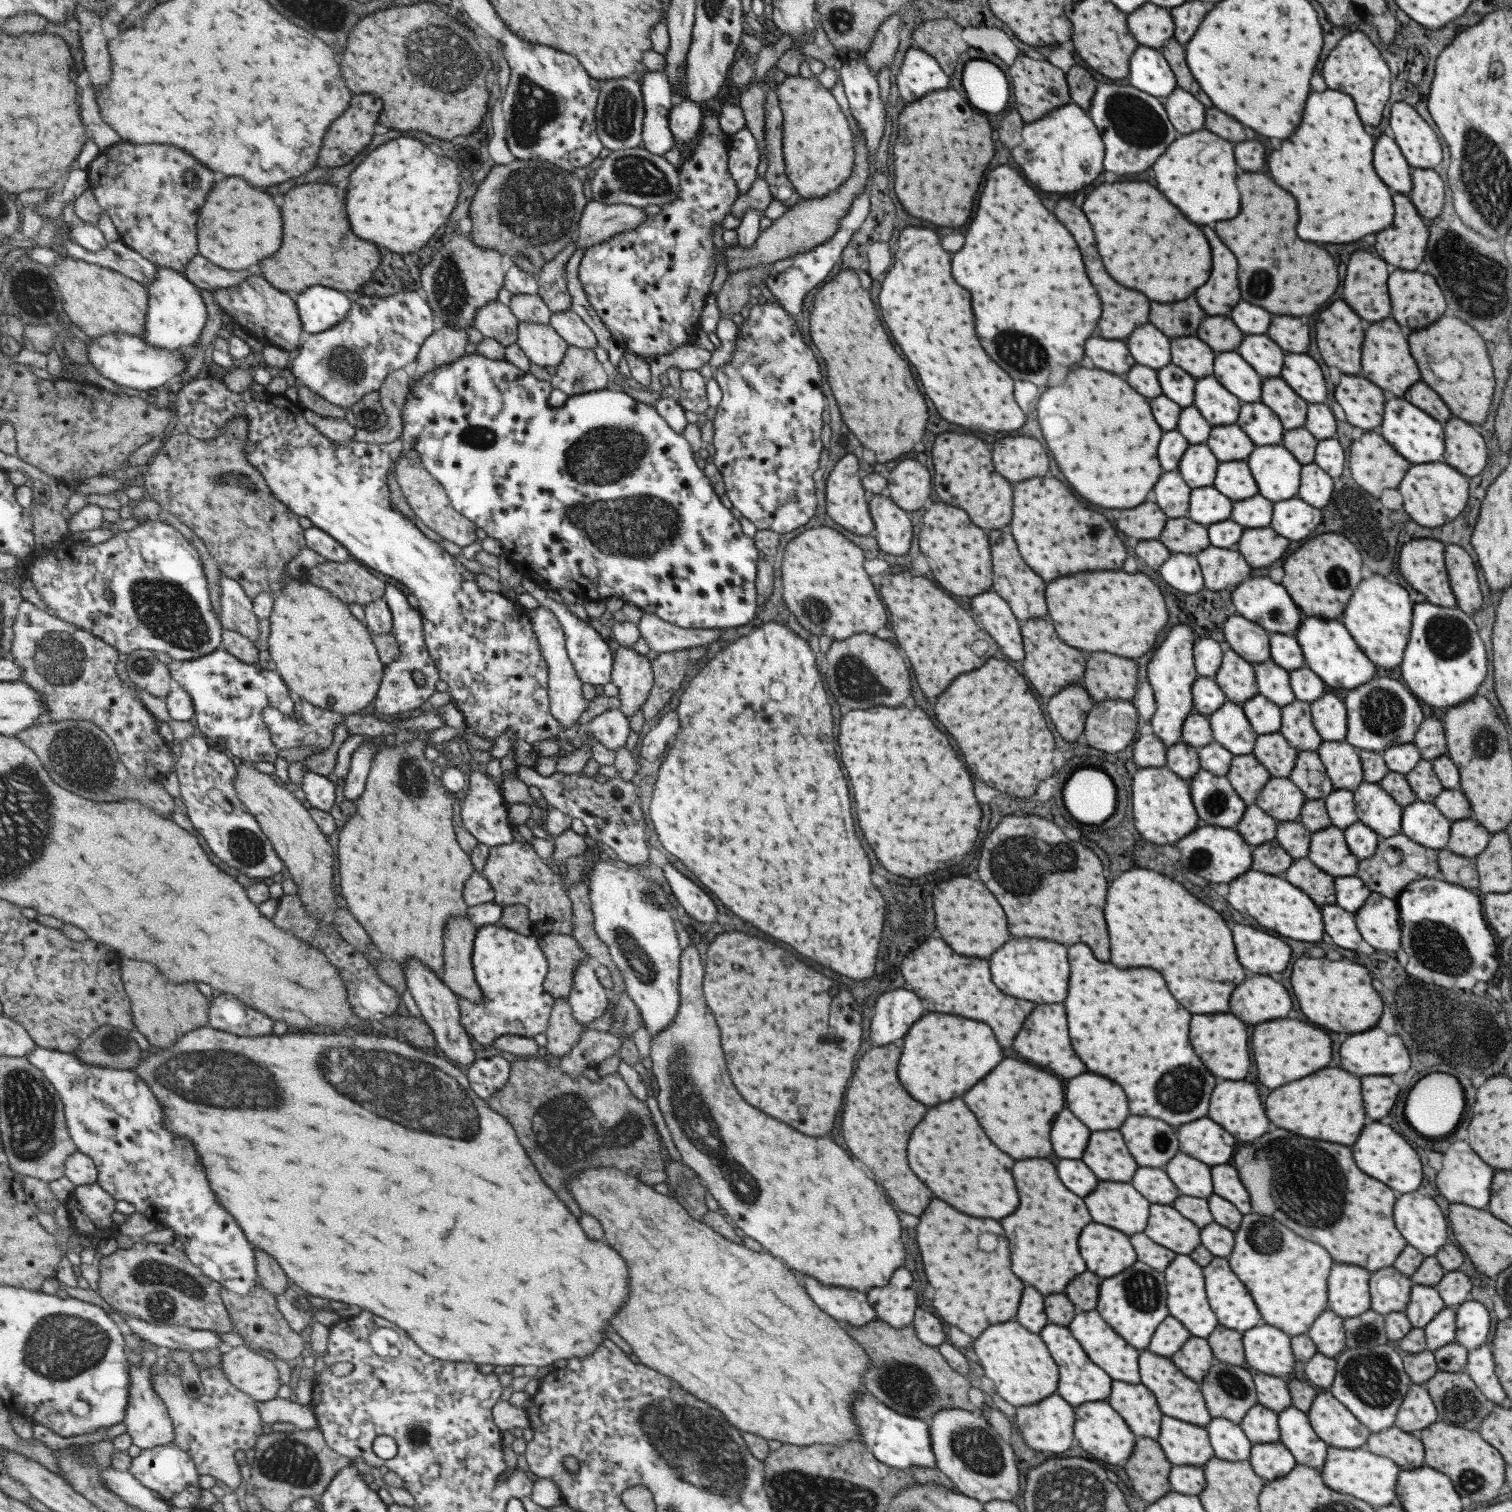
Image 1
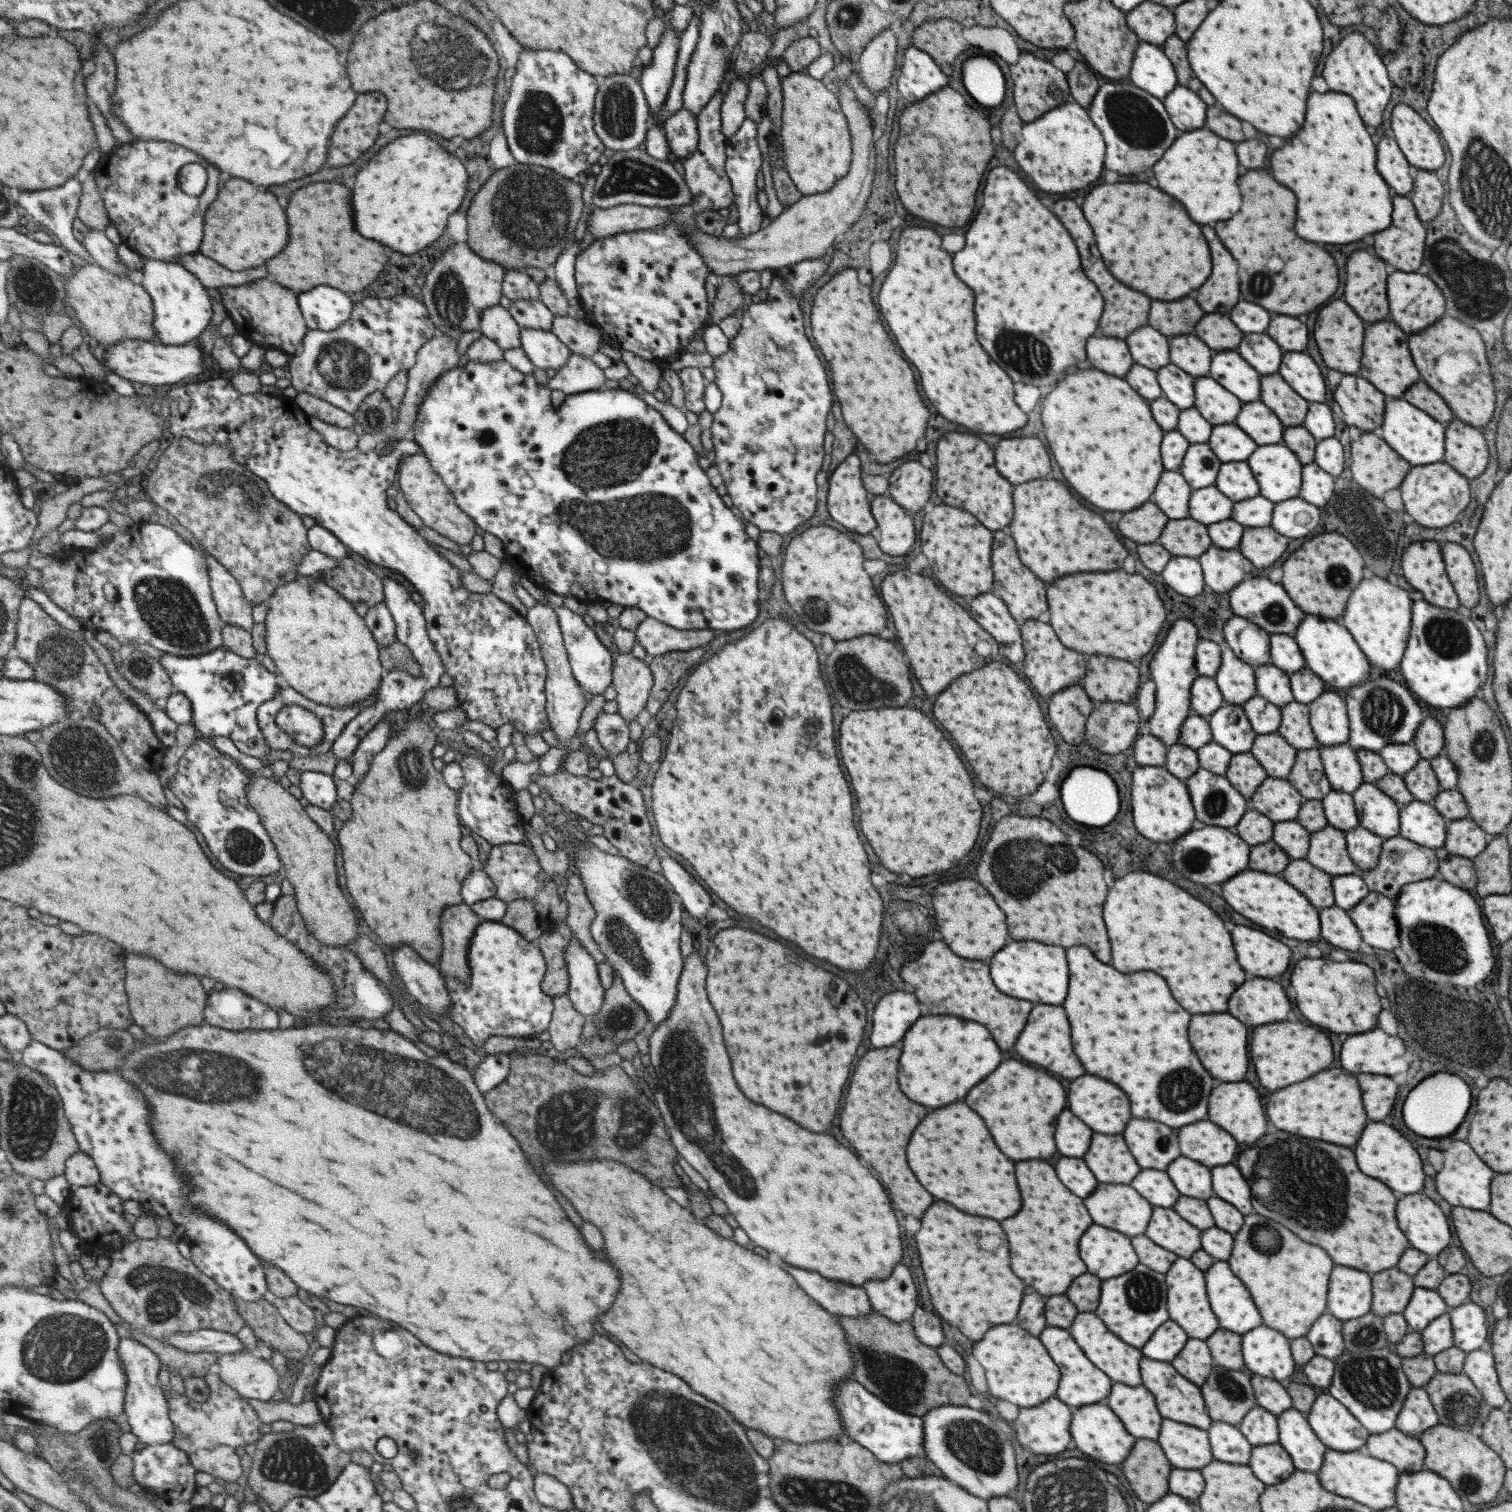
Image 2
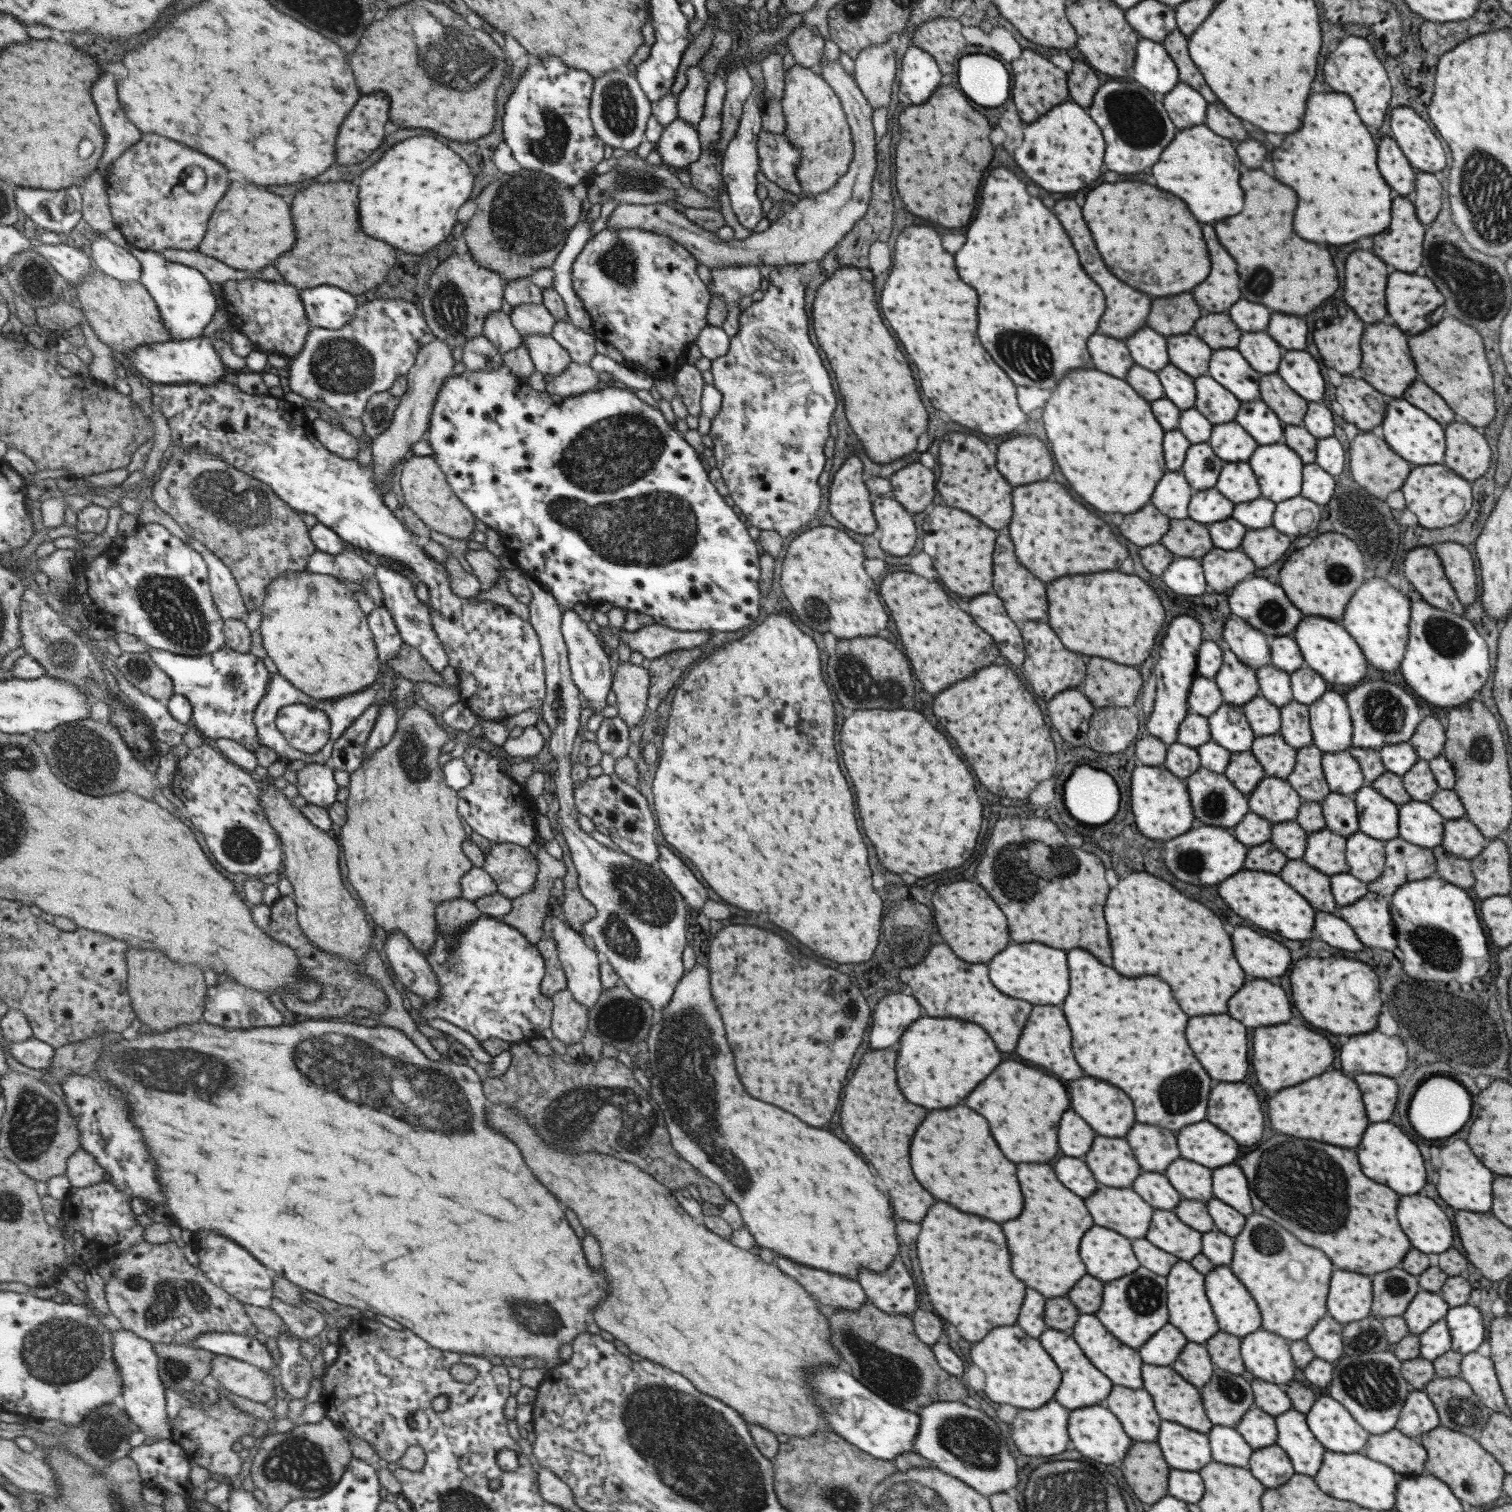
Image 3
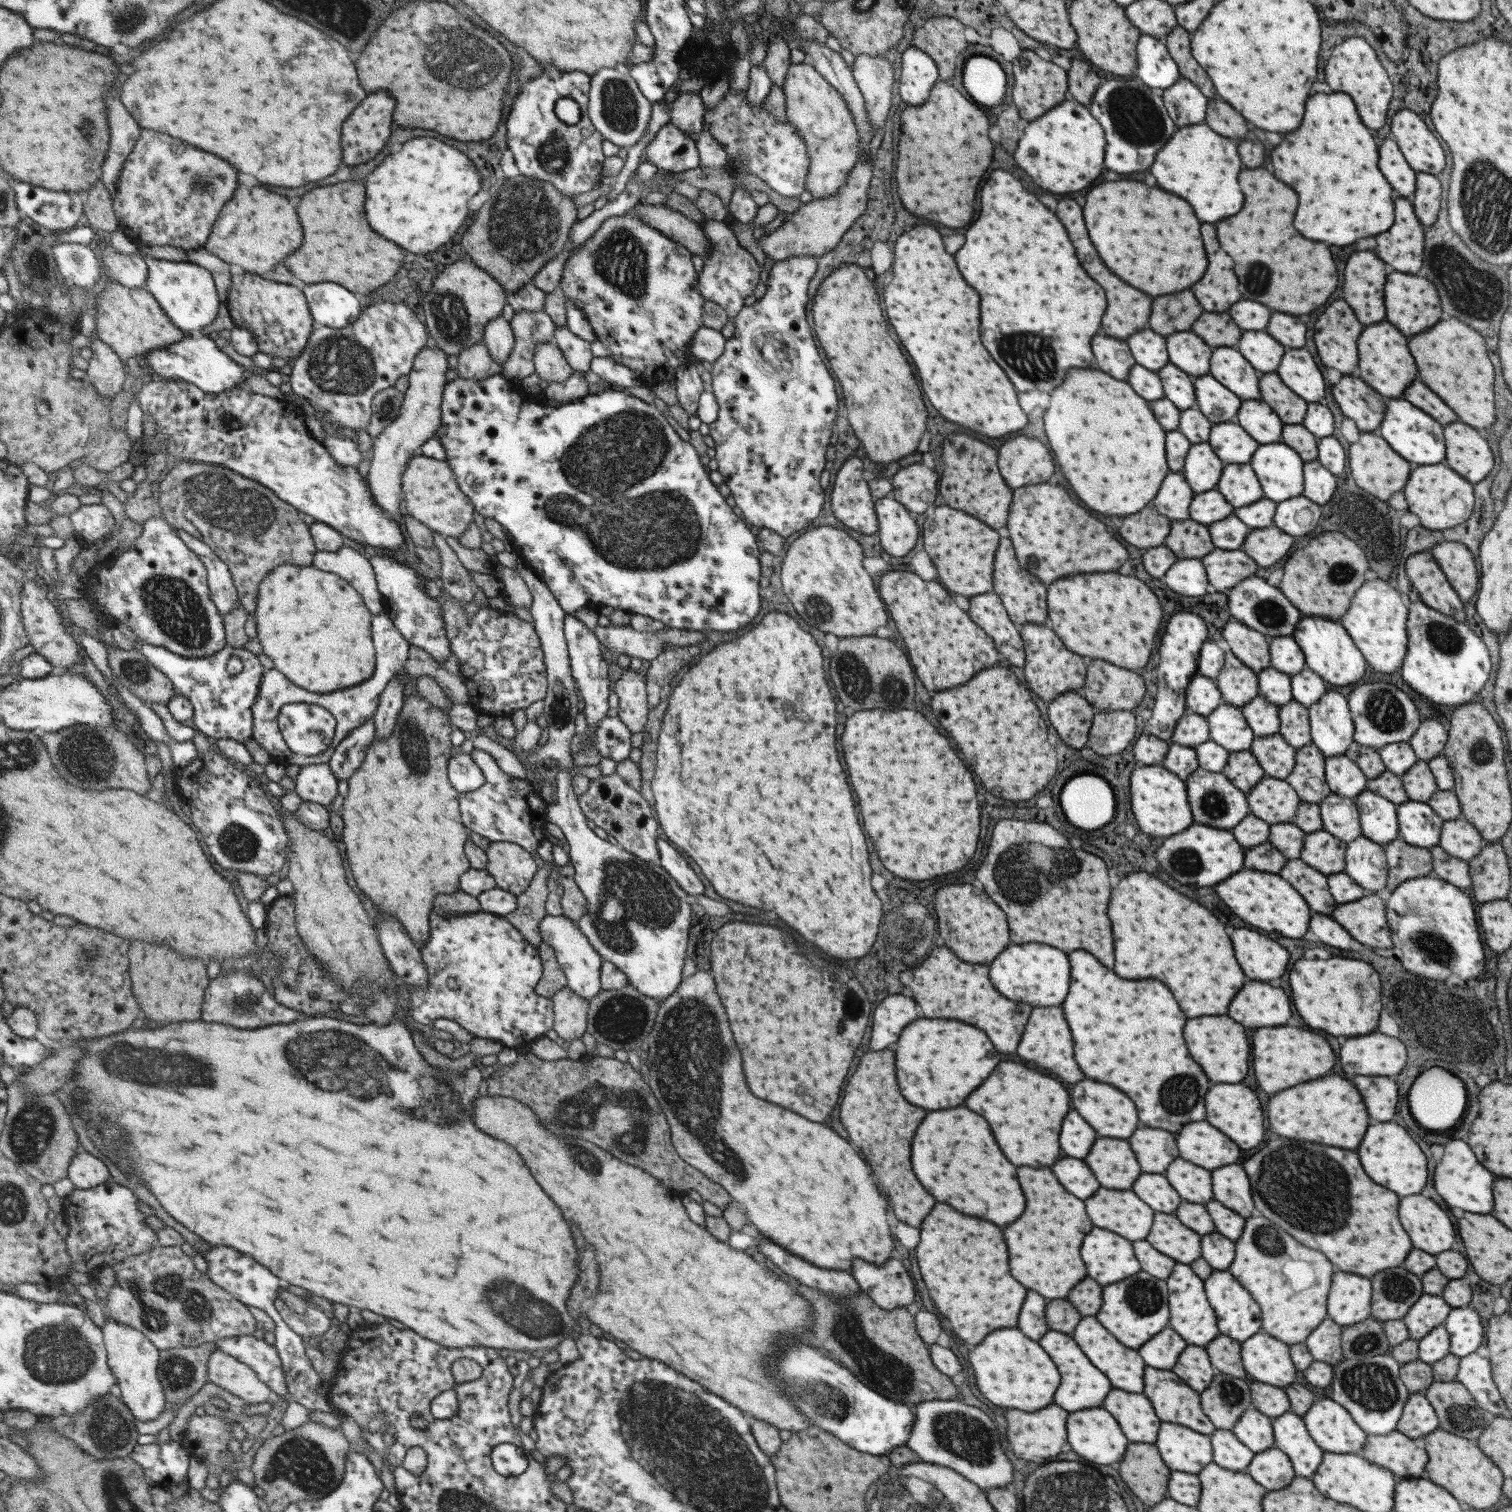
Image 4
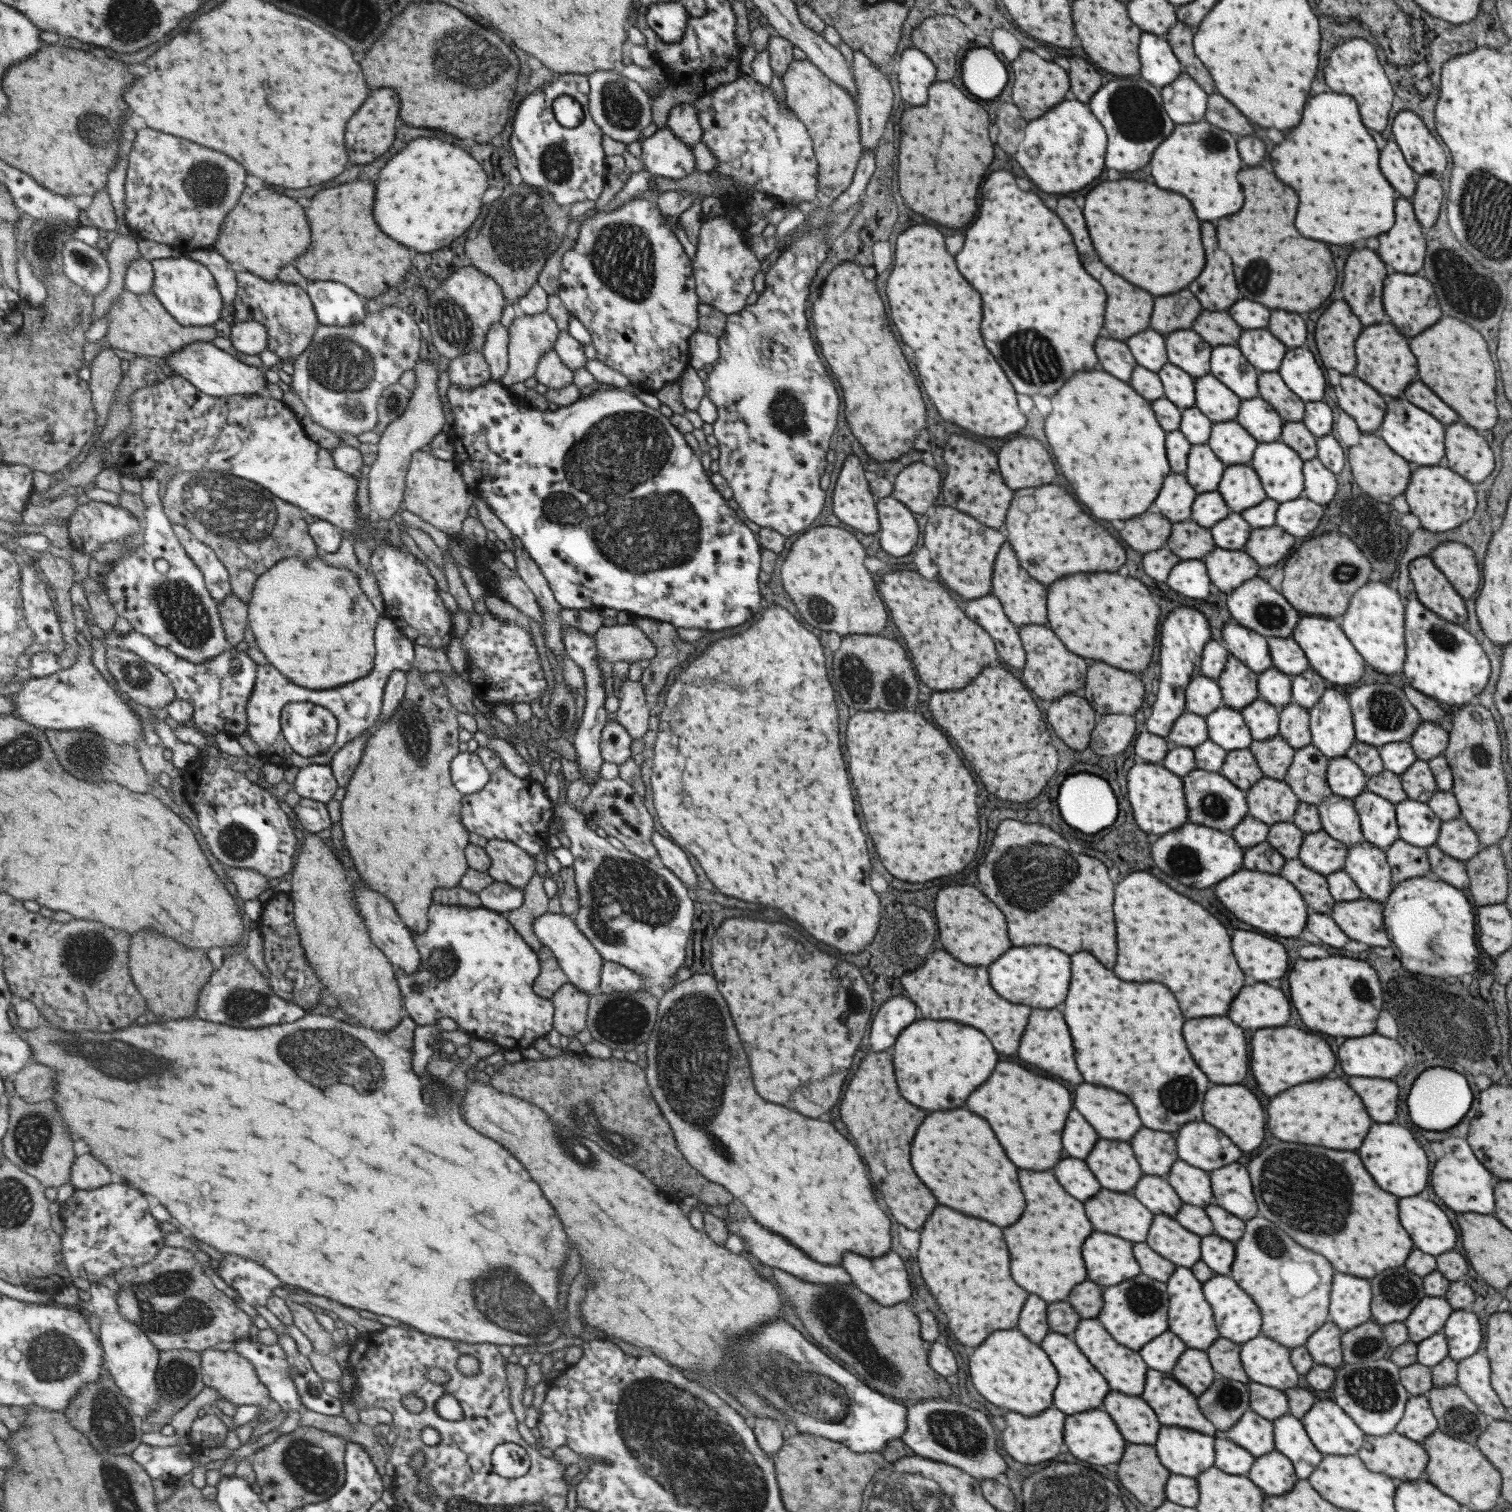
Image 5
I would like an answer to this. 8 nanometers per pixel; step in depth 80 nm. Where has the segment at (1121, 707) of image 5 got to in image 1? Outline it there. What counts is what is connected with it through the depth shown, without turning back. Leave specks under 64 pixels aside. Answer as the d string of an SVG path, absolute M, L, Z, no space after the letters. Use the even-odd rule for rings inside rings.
M1093 652L1083 680L1093 701L1130 701L1136 691L1137 668L1133 660L1109 652Z

